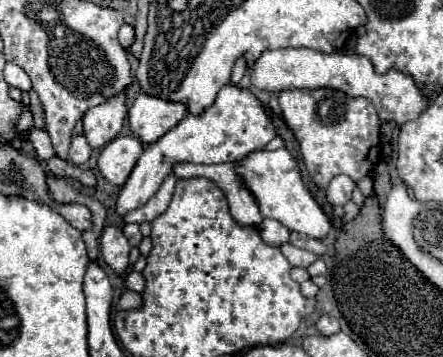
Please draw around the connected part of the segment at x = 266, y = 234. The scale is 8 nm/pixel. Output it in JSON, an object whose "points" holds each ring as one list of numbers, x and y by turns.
{"points":[[267,218,259,224,259,234,261,234,263,242,267,242,271,246,281,246,283,242,289,240,289,230,273,218]]}

